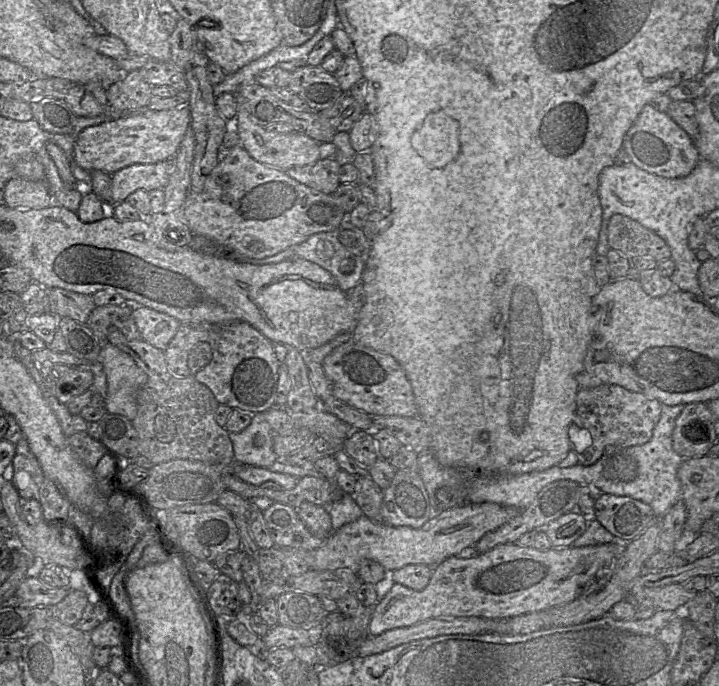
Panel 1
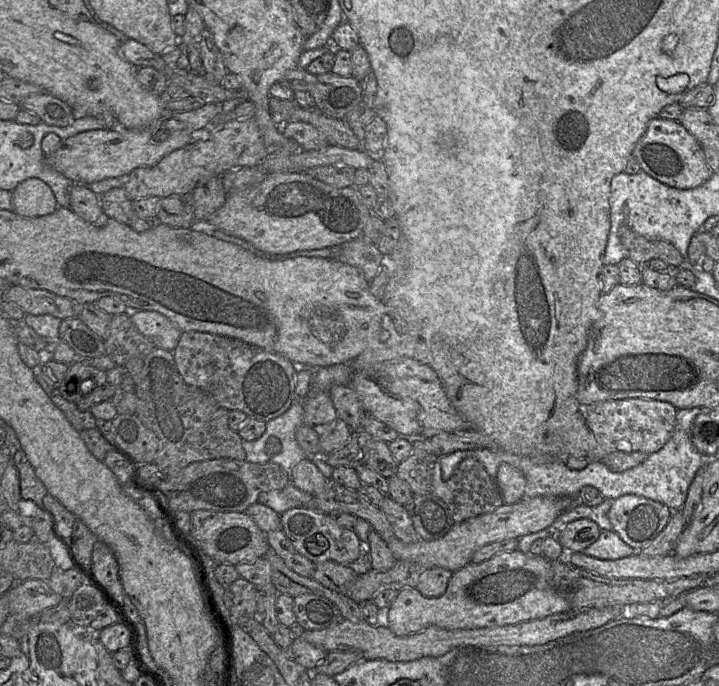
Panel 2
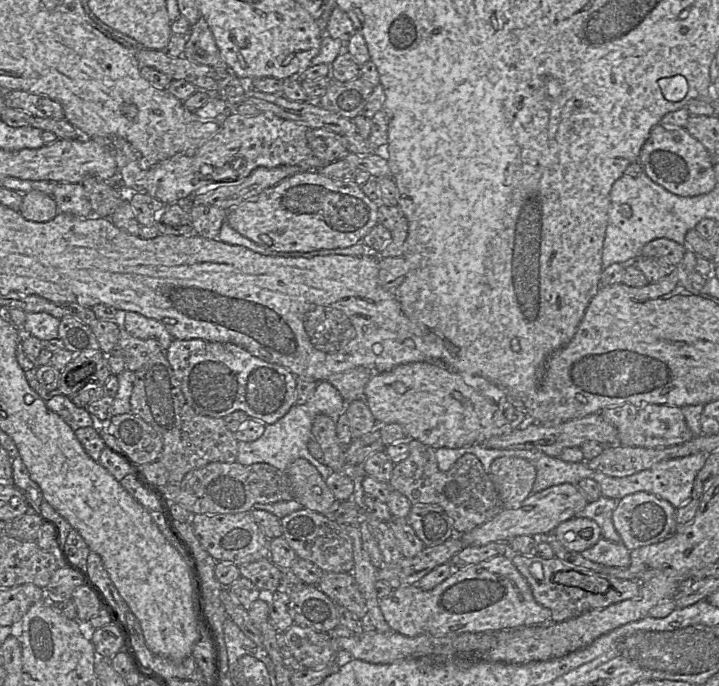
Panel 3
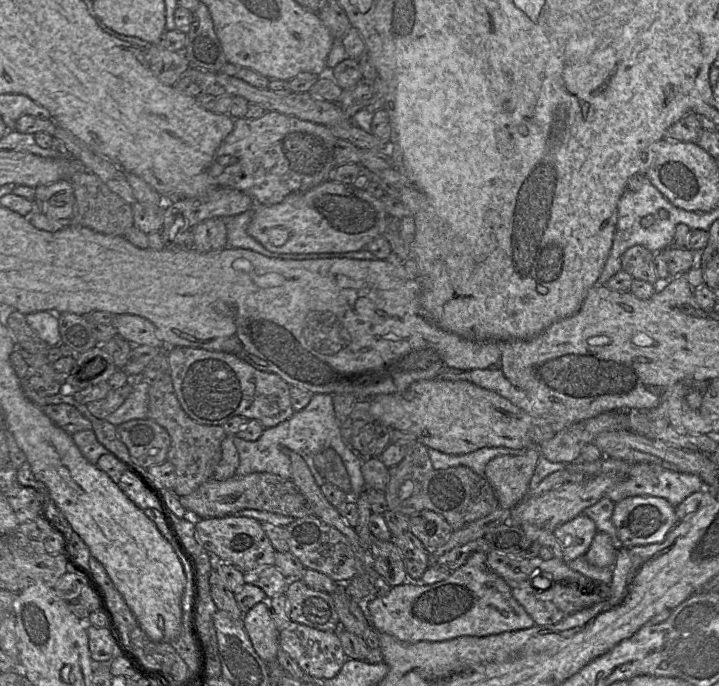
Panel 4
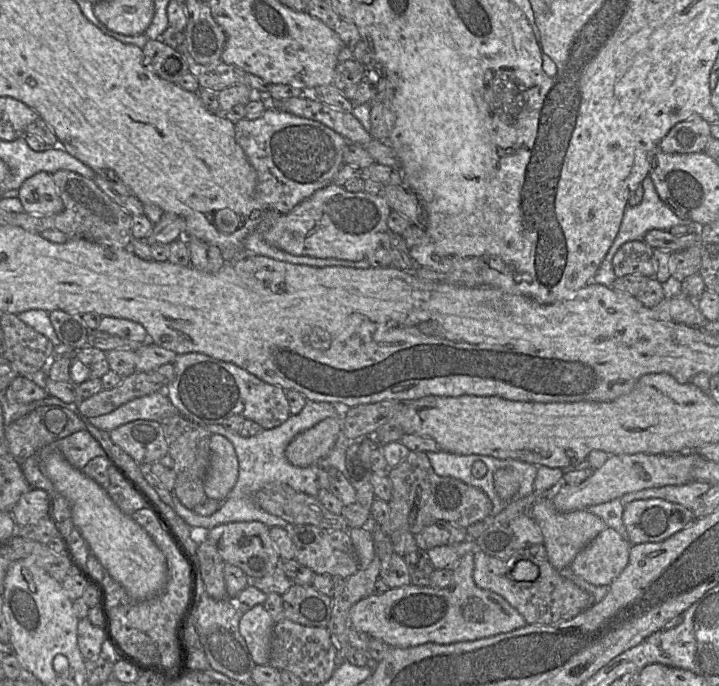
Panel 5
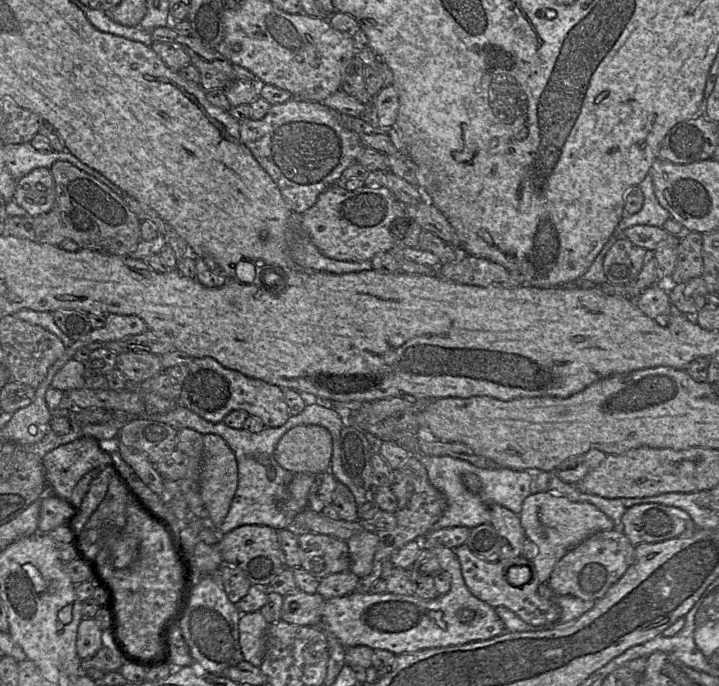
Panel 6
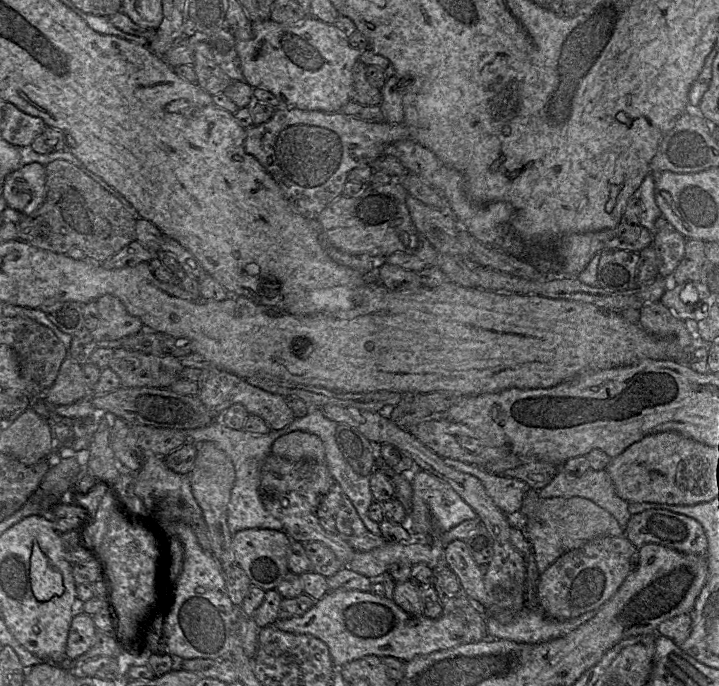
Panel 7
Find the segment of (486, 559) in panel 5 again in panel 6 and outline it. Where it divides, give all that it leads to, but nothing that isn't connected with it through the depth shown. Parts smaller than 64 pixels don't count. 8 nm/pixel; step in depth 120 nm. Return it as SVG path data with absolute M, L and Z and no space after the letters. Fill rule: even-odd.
M466 544L454 549L461 566L461 572L466 586L478 599L486 602L493 608L505 607L514 612L527 624L535 627L553 627L561 617L561 608L548 599L541 597L538 593L540 586L536 569L532 560L522 555L509 559L502 559L495 562L487 562L476 556ZM524 565L531 569L532 577L523 586L517 587L507 581L507 572L512 566Z

